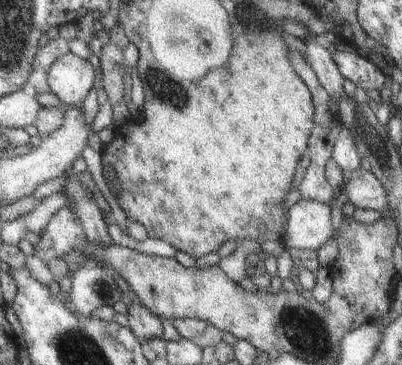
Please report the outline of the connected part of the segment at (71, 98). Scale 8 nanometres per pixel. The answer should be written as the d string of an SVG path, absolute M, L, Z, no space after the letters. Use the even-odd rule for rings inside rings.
M73 51L61 56L48 74L52 92L71 107L83 104L97 84L97 70L93 64Z

